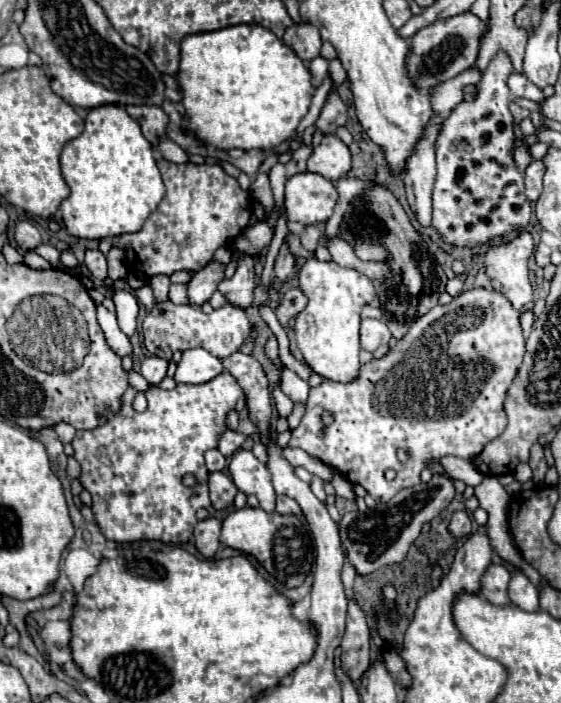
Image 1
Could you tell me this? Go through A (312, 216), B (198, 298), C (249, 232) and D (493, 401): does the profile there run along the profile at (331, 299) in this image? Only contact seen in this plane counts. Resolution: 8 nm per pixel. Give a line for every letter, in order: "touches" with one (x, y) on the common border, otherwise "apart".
A: apart
B: apart
C: apart
D: touches (344, 382)

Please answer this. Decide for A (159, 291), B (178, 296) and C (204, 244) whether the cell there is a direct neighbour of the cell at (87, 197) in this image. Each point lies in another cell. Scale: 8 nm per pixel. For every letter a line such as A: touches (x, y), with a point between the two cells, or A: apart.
A: apart
B: apart
C: touches (156, 207)

